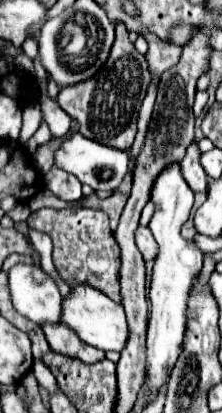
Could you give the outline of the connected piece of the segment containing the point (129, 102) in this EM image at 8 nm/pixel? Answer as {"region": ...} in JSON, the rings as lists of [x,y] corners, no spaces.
{"region":[[[121,20],[115,22],[115,32],[115,44],[109,62],[105,62],[105,66],[101,68],[101,74],[95,74],[87,82],[61,88],[57,104],[79,122],[79,132],[85,138],[105,146],[113,146],[117,150],[129,150],[137,134],[137,116],[151,74],[145,56],[135,50],[133,42],[129,40],[127,26]]]}

